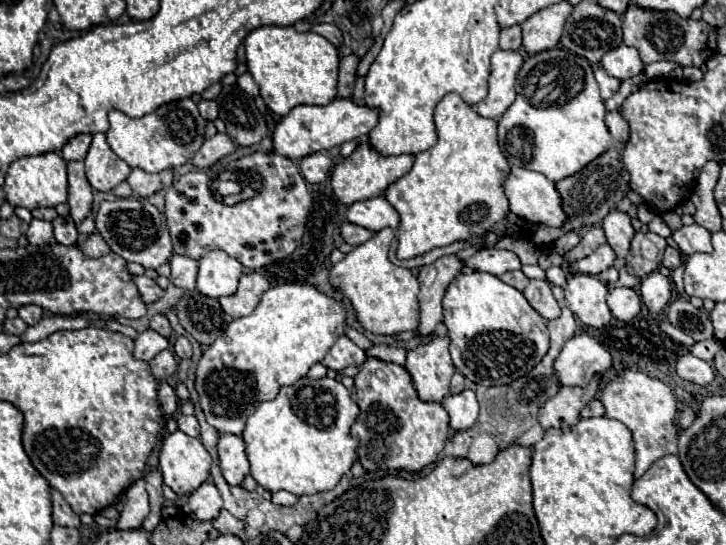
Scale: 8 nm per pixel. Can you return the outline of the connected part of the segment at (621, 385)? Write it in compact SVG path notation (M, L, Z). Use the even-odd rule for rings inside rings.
M624 371L616 379L612 379L604 391L600 401L606 407L606 417L622 421L634 435L636 449L636 473L634 477L642 477L648 467L664 455L678 453L678 427L676 427L676 399L668 385L652 379L640 371Z

